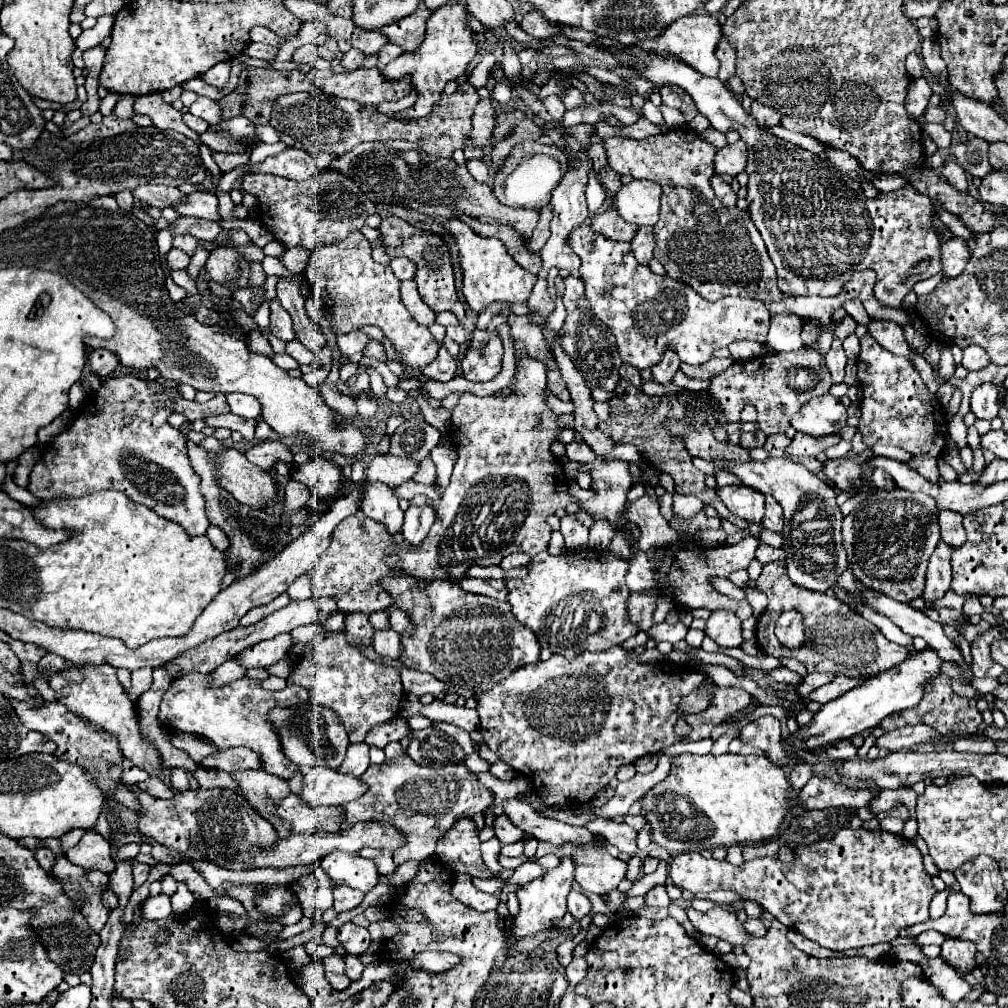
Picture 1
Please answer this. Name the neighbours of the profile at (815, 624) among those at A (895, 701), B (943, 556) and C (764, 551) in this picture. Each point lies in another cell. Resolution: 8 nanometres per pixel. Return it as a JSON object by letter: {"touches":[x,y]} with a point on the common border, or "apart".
{"A":{"touches":[886,669]},"B":"apart","C":{"touches":[775,561]}}

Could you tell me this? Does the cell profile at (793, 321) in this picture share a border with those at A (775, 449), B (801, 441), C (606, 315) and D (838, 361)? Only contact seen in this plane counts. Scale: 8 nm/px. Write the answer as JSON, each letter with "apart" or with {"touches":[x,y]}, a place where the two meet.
{"A":"apart","B":"apart","C":{"touches":[768,329]},"D":"apart"}

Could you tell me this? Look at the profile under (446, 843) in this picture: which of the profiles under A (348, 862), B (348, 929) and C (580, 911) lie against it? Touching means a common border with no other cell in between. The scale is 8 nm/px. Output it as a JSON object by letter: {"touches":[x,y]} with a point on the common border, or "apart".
{"A":"apart","B":"apart","C":"apart"}

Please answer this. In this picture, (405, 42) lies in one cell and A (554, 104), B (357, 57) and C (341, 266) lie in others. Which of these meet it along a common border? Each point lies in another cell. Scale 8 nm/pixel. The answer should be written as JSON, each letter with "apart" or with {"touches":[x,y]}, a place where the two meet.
{"A":"apart","B":"apart","C":"apart"}

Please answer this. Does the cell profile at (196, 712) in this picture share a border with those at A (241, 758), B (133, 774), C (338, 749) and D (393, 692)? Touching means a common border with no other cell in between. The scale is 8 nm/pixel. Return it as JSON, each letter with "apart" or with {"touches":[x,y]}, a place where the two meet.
{"A":{"touches":[246,747]},"B":"apart","C":{"touches":[277,733]},"D":{"touches":[302,686]}}

